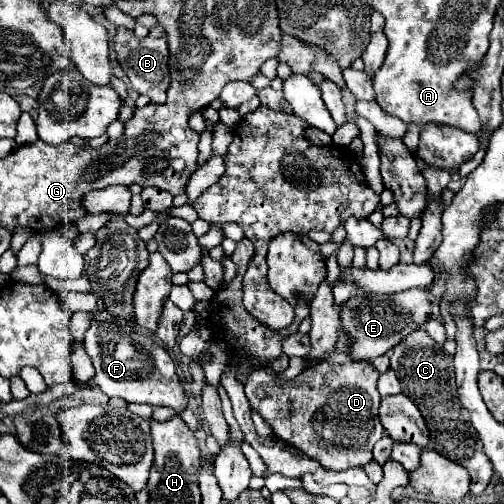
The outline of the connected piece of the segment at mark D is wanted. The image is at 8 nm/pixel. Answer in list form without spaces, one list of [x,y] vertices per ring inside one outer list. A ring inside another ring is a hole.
[[[332,354],[326,362],[304,370],[294,380],[282,380],[266,368],[256,368],[246,378],[246,396],[250,406],[270,424],[276,438],[304,452],[308,458],[318,460],[326,470],[348,470],[354,466],[366,466],[372,460],[374,444],[384,436],[384,428],[378,418],[380,394],[376,390],[378,372],[370,362],[354,362],[348,354]]]

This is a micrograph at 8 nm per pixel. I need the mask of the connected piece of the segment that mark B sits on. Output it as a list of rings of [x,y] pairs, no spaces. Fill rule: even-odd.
[[[118,28],[116,36],[114,36],[114,46],[116,46],[116,54],[118,54],[118,62],[124,68],[124,72],[128,74],[132,88],[138,94],[144,94],[150,98],[150,102],[162,104],[166,100],[166,90],[170,84],[170,74],[168,74],[168,46],[164,38],[138,38],[132,30],[128,28]],[[118,40],[122,44],[118,44]]]

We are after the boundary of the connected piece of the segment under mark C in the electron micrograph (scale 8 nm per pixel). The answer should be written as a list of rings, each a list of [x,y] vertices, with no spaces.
[[[418,328],[416,332],[408,334],[396,348],[390,350],[390,370],[396,372],[402,384],[402,392],[422,412],[430,428],[432,448],[438,450],[448,460],[464,466],[472,478],[468,496],[470,498],[480,496],[492,478],[492,464],[484,450],[480,448],[480,438],[476,436],[476,430],[468,420],[468,412],[464,412],[460,400],[456,400],[452,356],[448,352],[442,352],[442,348],[426,334],[424,328]]]

